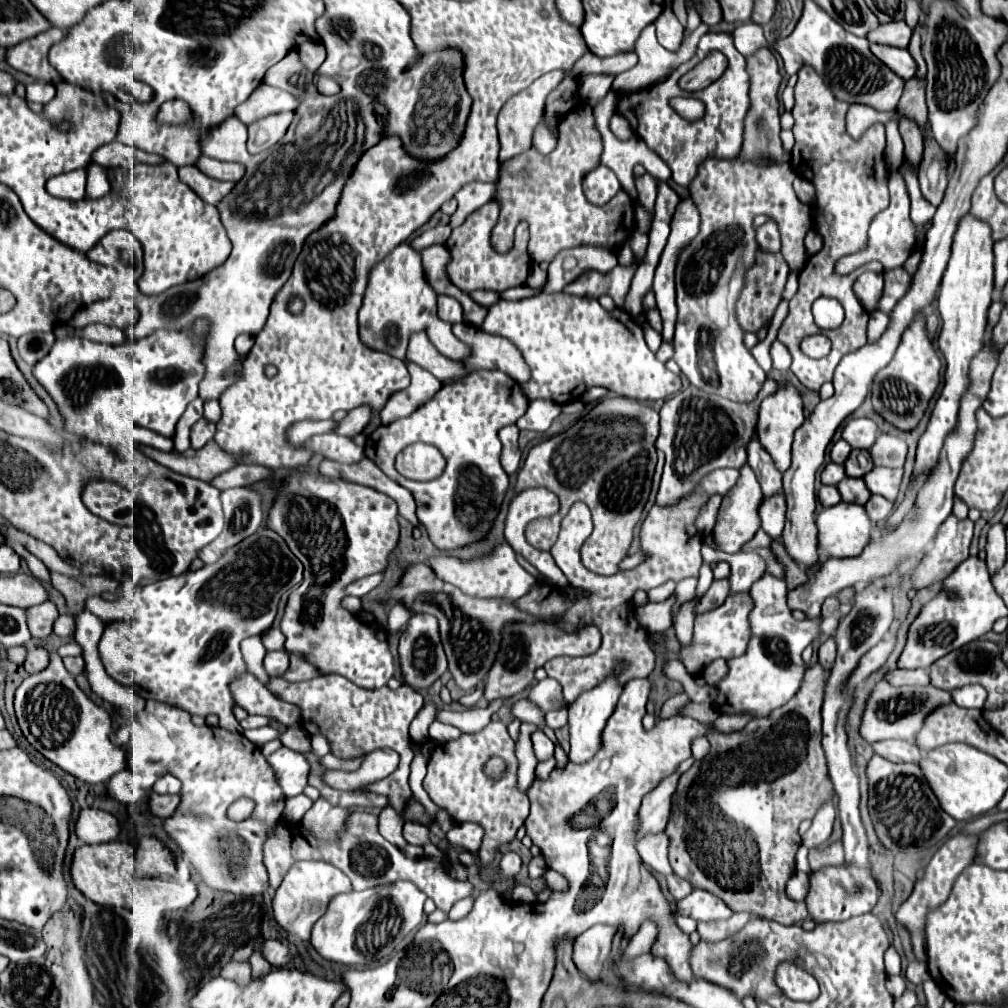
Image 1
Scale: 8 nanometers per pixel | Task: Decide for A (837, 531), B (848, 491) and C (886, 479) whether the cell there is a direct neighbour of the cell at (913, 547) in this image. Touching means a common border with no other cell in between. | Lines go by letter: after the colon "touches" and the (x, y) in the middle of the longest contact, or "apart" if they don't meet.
A: touches (848, 556)
B: apart
C: apart

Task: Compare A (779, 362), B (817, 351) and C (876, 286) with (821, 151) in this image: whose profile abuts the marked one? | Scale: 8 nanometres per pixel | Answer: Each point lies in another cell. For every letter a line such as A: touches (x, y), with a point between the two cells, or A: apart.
A: touches (787, 350)
B: touches (807, 355)
C: touches (855, 293)

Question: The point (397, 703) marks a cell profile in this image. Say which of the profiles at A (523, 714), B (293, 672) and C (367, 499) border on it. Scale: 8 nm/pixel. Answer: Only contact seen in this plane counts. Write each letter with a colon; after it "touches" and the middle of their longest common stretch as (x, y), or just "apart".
A: apart
B: touches (297, 681)
C: touches (352, 682)

